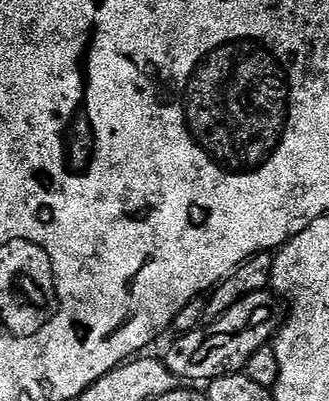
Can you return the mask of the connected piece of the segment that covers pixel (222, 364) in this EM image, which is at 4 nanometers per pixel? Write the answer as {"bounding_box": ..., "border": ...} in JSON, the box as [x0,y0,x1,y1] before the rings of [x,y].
{"bounding_box":[162,291,282,383],"border":[[[272,291],[246,295],[223,315],[204,324],[208,325],[177,336],[162,359],[175,378],[185,377],[188,383],[207,383],[227,373],[241,372],[250,355],[265,348],[276,328],[282,325],[282,302]]]}

